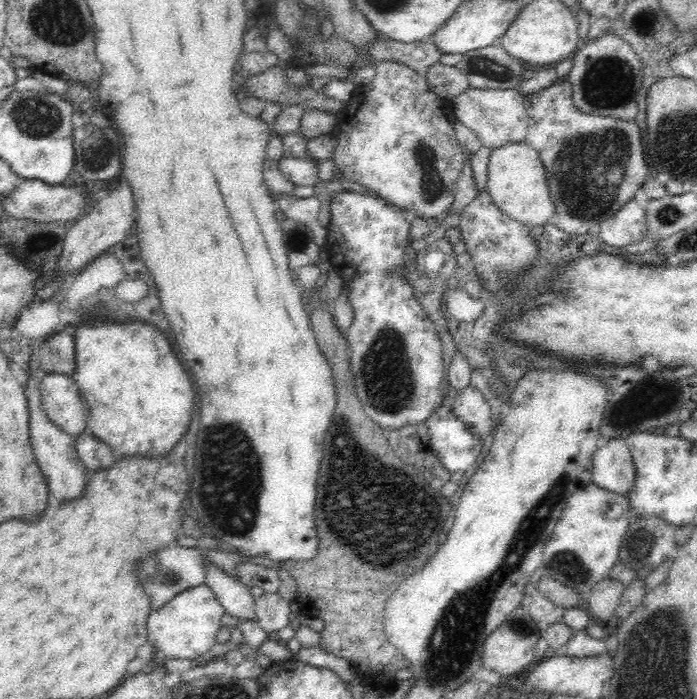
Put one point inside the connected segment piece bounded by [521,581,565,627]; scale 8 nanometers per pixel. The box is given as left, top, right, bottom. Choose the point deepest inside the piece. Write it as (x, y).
(542, 611)

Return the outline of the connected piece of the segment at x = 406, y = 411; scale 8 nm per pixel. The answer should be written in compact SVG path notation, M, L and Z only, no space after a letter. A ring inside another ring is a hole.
M347 189L338 190L331 200L332 218L324 246L332 270L342 277L342 288L354 313L345 337L351 351L350 370L354 373L356 394L364 412L382 429L424 422L441 404L440 386L446 368L435 324L416 298L413 284L405 278L404 255L412 242L410 227L414 214L395 205L388 206L382 197L376 199Z

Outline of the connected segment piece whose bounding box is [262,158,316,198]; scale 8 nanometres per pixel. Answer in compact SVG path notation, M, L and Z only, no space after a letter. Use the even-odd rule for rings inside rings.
M268 159L263 162L263 179L268 192L276 197L278 195L290 195L296 198L316 196L313 186L294 184L280 172L279 161Z

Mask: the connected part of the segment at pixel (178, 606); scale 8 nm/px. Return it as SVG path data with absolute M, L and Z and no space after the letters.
M206 584L184 590L174 598L170 598L164 607L151 612L148 618L148 643L159 650L156 656L161 661L170 658L194 660L206 654L216 644L224 616L226 616L225 609Z

